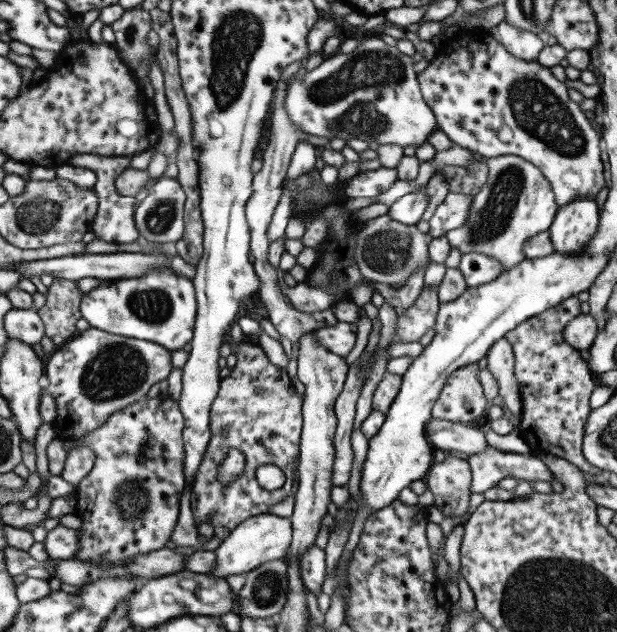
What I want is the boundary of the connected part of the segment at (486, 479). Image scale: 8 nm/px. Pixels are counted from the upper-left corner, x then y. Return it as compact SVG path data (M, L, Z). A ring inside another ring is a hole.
M492 446L482 453L468 456L467 462L471 467L472 494L484 494L488 489L496 488L501 479L516 477L530 481L546 481L552 483L556 480L546 464L531 454L504 453Z

